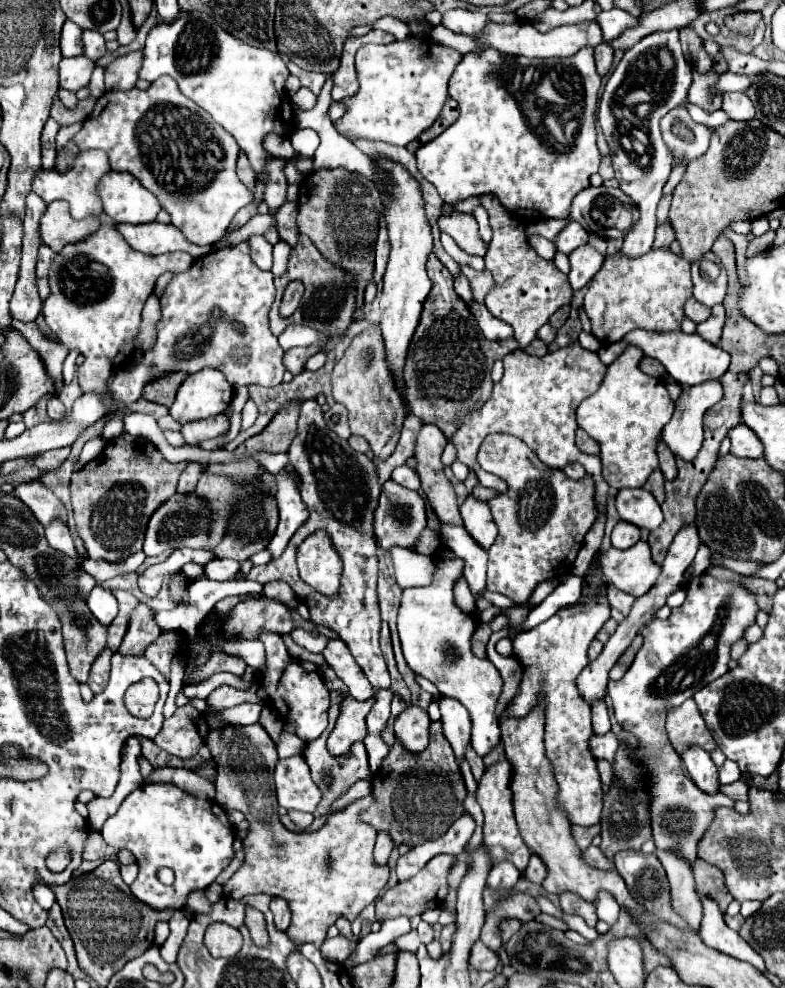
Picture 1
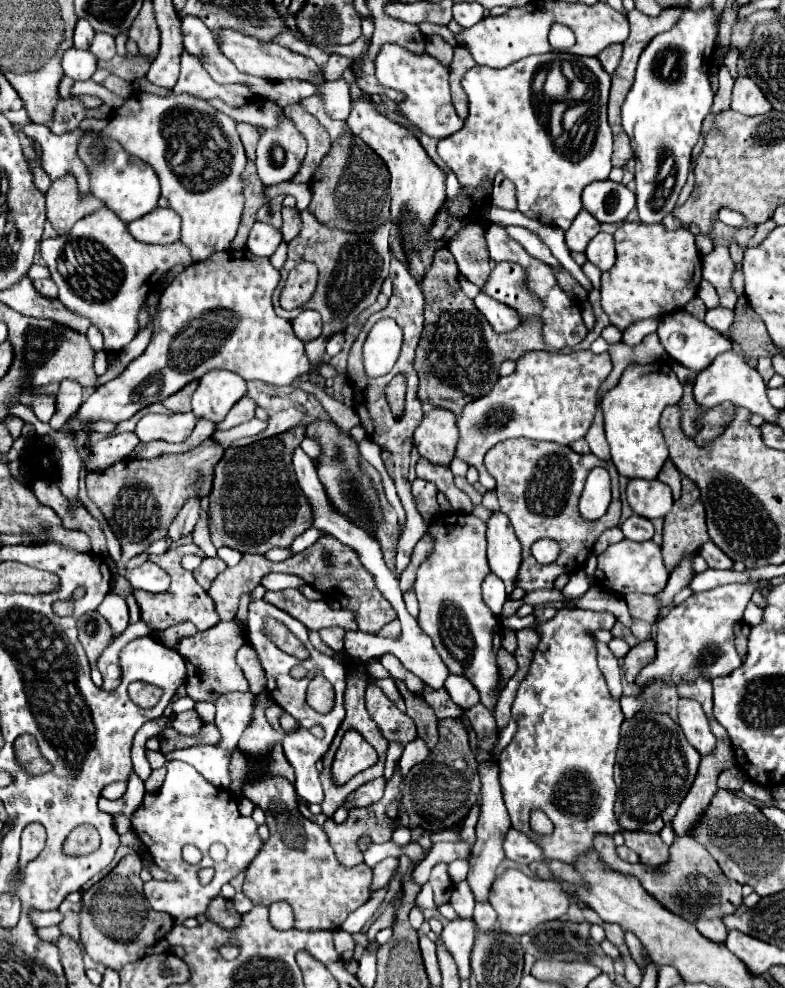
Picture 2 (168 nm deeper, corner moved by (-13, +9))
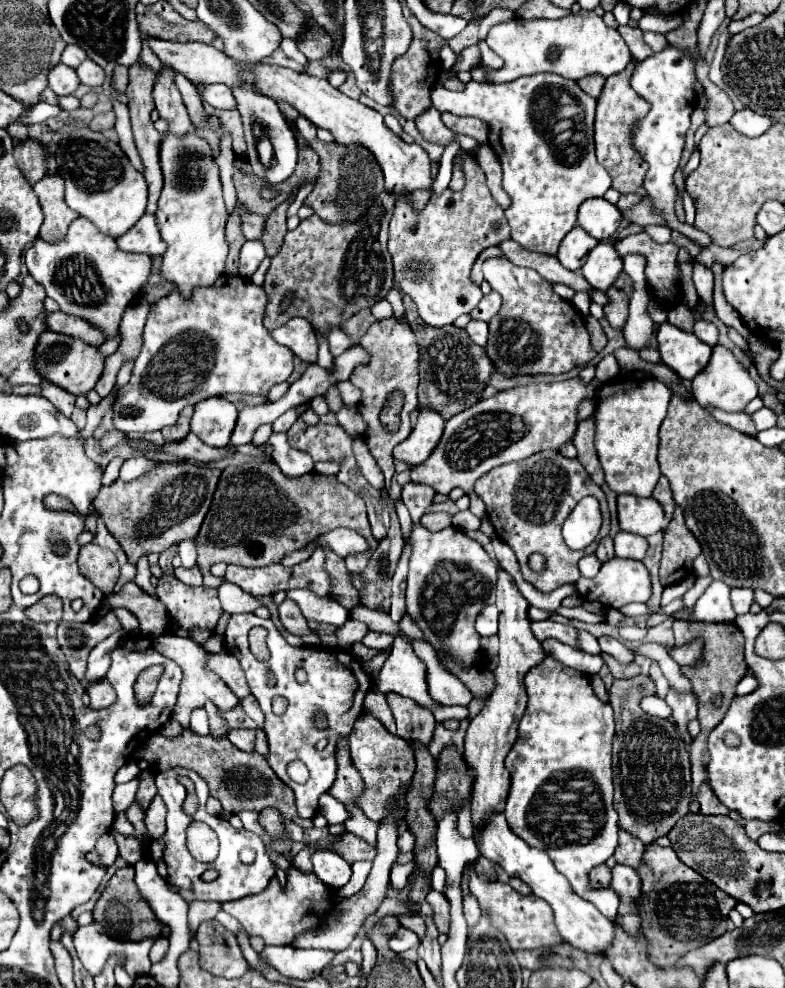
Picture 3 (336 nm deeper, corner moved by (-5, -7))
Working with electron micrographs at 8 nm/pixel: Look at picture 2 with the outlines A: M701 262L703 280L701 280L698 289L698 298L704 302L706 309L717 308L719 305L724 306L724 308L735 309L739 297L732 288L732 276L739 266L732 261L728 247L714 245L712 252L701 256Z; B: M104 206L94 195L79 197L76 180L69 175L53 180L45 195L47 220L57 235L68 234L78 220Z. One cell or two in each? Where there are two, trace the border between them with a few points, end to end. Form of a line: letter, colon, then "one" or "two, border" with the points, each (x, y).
A: two, border (703, 280), (705, 279), (713, 287), (720, 304)
B: one

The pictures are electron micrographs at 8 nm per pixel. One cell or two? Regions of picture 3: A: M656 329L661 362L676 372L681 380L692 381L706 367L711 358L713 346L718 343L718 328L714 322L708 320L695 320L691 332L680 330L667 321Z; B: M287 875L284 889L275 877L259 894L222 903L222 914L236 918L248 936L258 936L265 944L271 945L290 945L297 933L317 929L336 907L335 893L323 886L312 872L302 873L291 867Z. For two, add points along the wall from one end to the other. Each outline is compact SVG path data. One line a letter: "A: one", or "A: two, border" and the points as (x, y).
A: two, border (691, 332), (702, 340), (712, 347)
B: one

